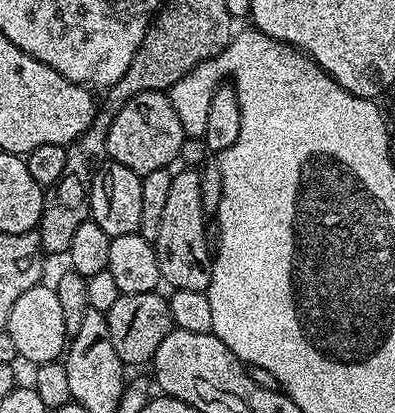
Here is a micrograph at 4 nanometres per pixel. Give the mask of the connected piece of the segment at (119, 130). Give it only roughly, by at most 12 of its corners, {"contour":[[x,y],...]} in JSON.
{"contour":[[165,92],[113,113],[106,157],[136,176],[163,170],[187,143]]}

